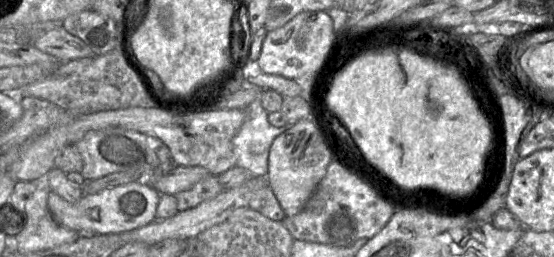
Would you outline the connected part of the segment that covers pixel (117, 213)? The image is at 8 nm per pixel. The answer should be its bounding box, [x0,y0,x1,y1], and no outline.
[47,182,161,235]

